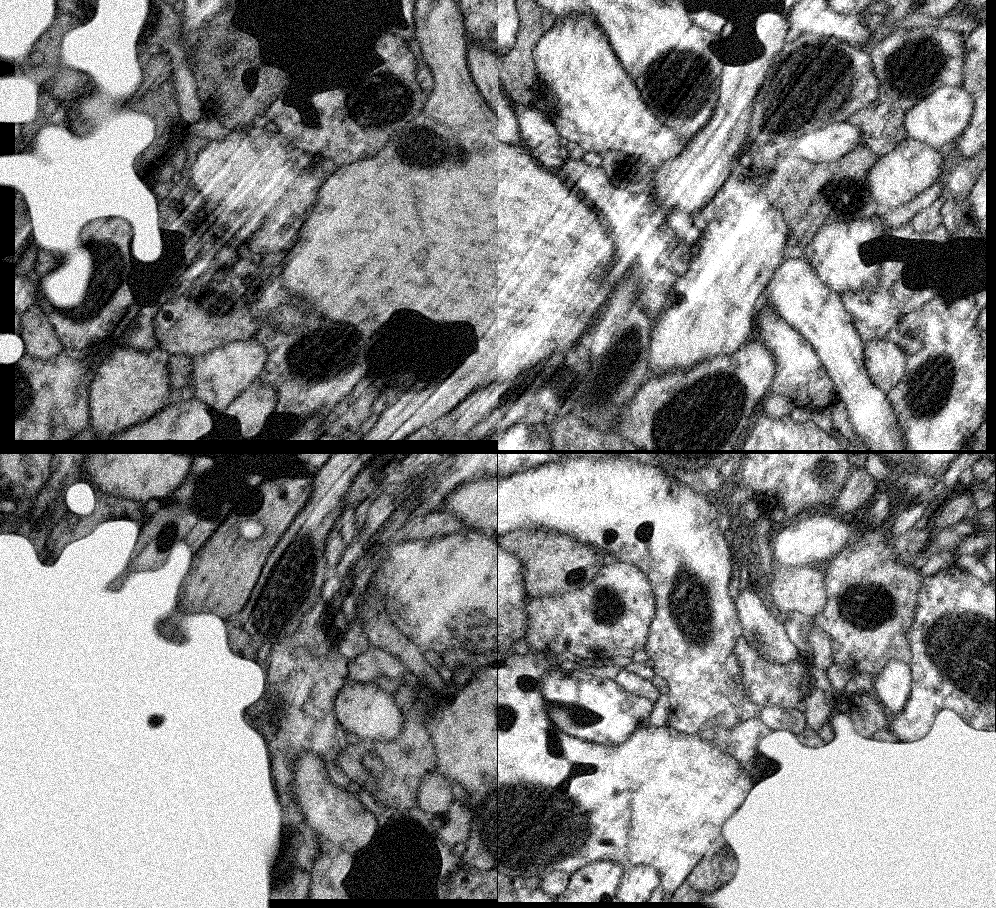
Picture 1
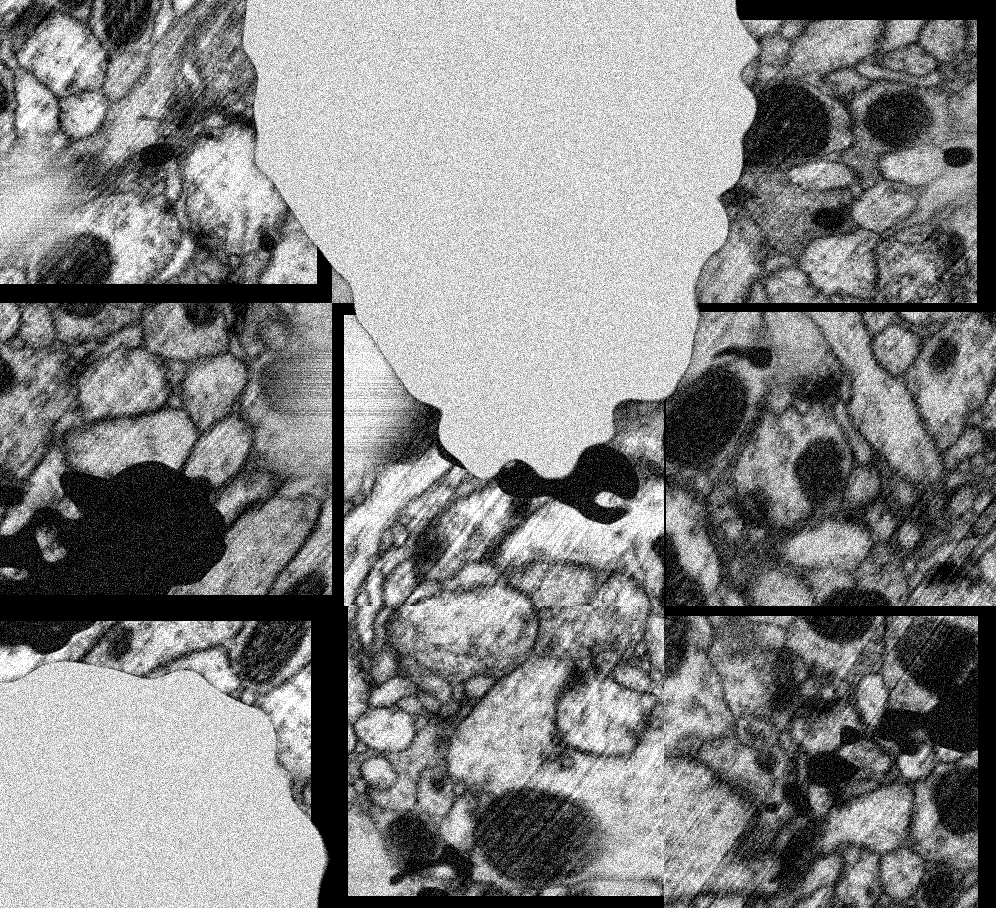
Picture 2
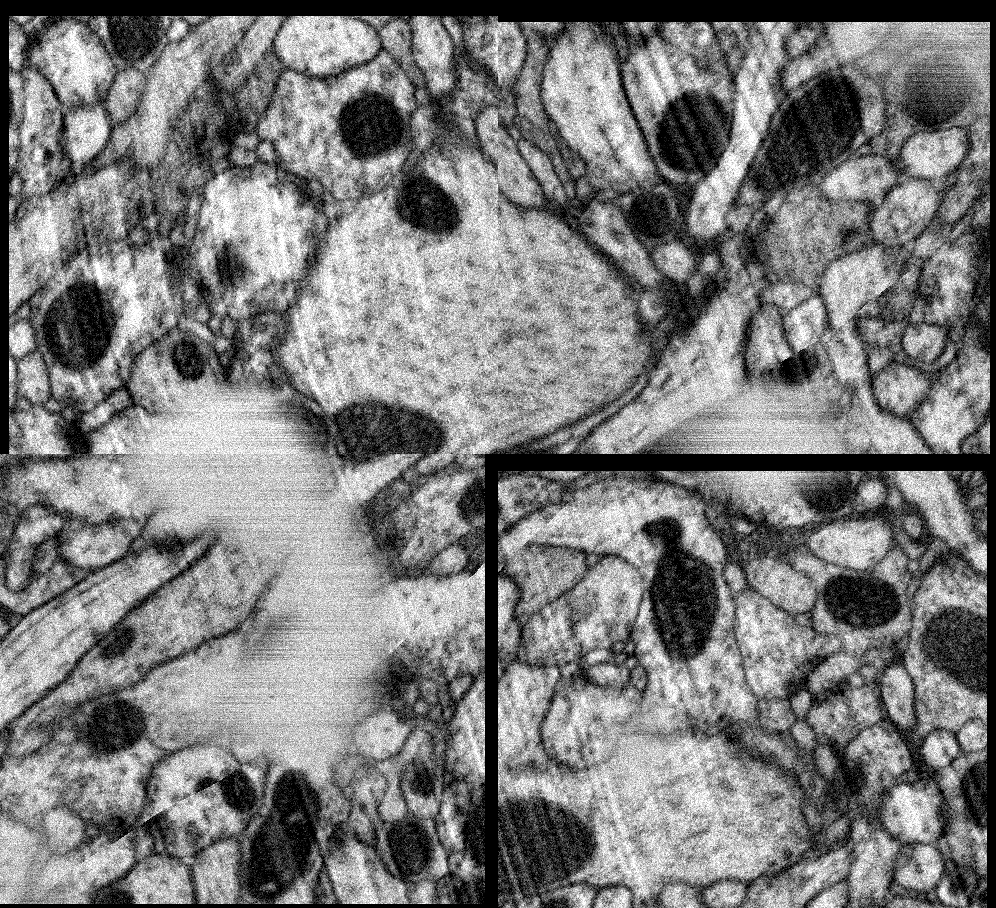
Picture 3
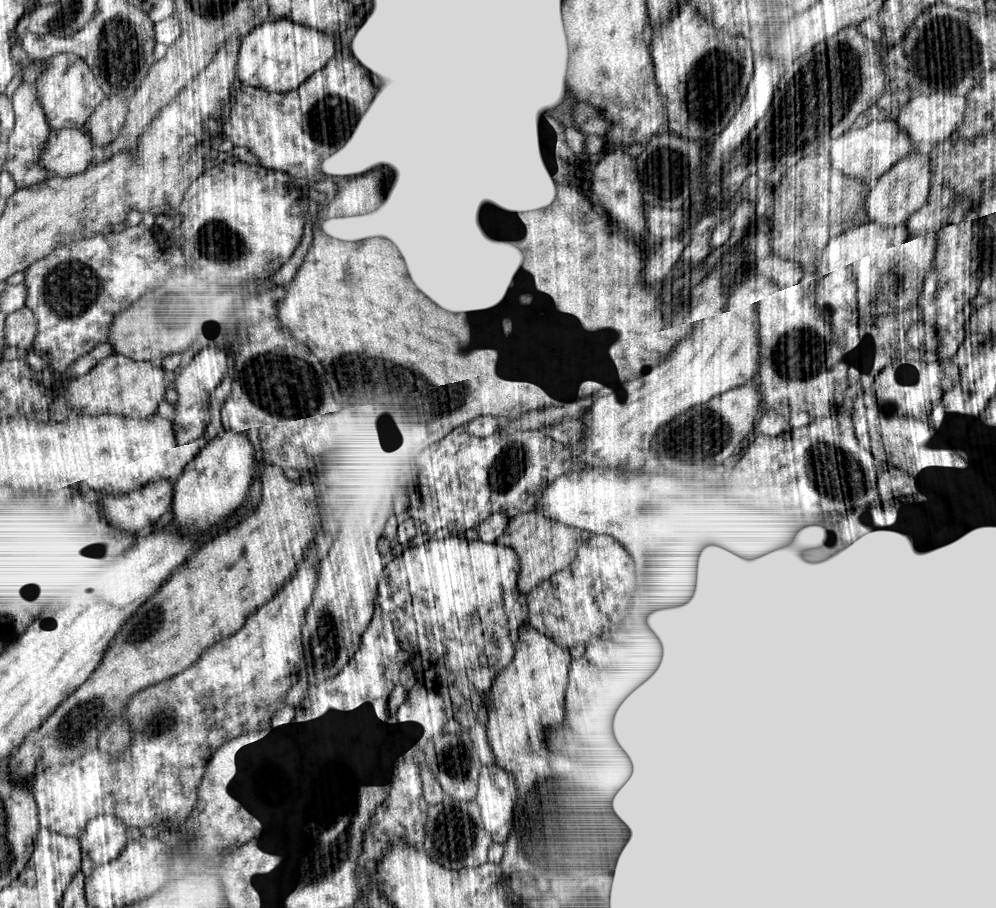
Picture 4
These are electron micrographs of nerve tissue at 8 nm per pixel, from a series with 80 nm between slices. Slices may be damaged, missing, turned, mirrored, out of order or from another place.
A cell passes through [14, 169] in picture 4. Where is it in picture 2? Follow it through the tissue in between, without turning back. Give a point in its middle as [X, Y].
[40, 142]

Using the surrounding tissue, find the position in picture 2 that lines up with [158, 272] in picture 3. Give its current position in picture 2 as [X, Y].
[155, 224]

